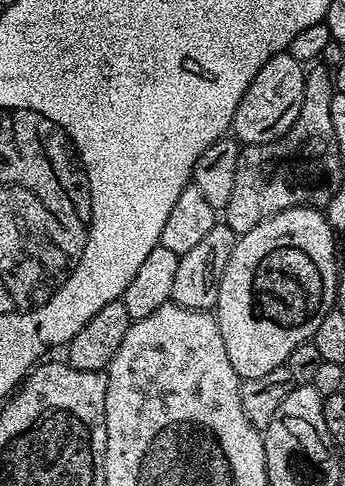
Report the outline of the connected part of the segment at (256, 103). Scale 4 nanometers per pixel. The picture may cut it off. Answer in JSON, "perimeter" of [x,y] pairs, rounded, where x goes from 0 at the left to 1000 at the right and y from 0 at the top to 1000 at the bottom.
{"perimeter":[[[838,105],[803,107],[730,160],[719,185],[707,185],[707,202],[696,202],[696,218],[684,218],[672,272],[704,298],[783,296],[791,288],[814,288],[846,267],[846,251],[858,251],[858,235],[870,235],[870,210],[881,210],[881,177],[887,175],[890,142],[858,119],[846,119]]]}

